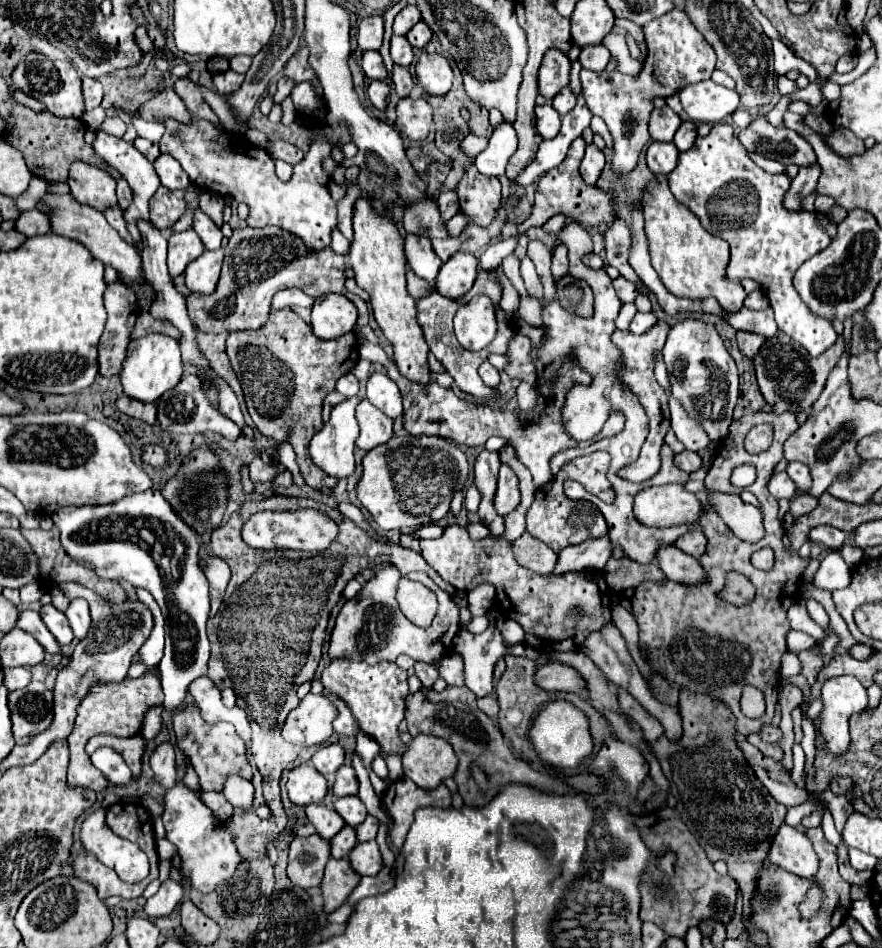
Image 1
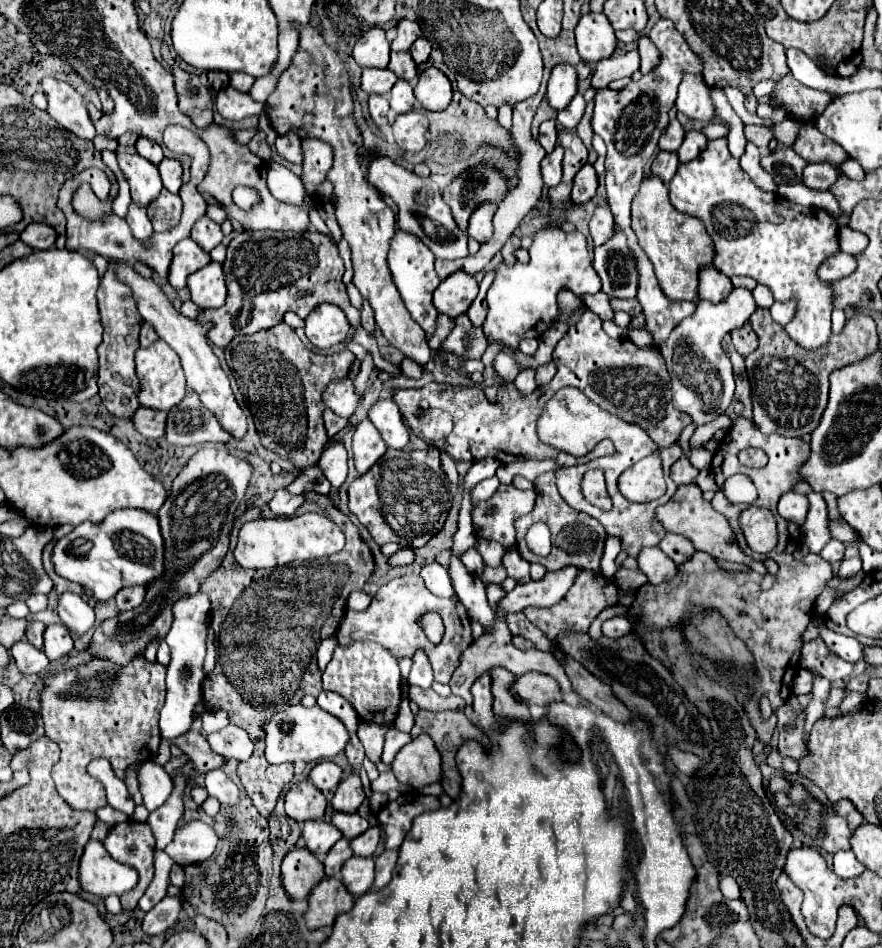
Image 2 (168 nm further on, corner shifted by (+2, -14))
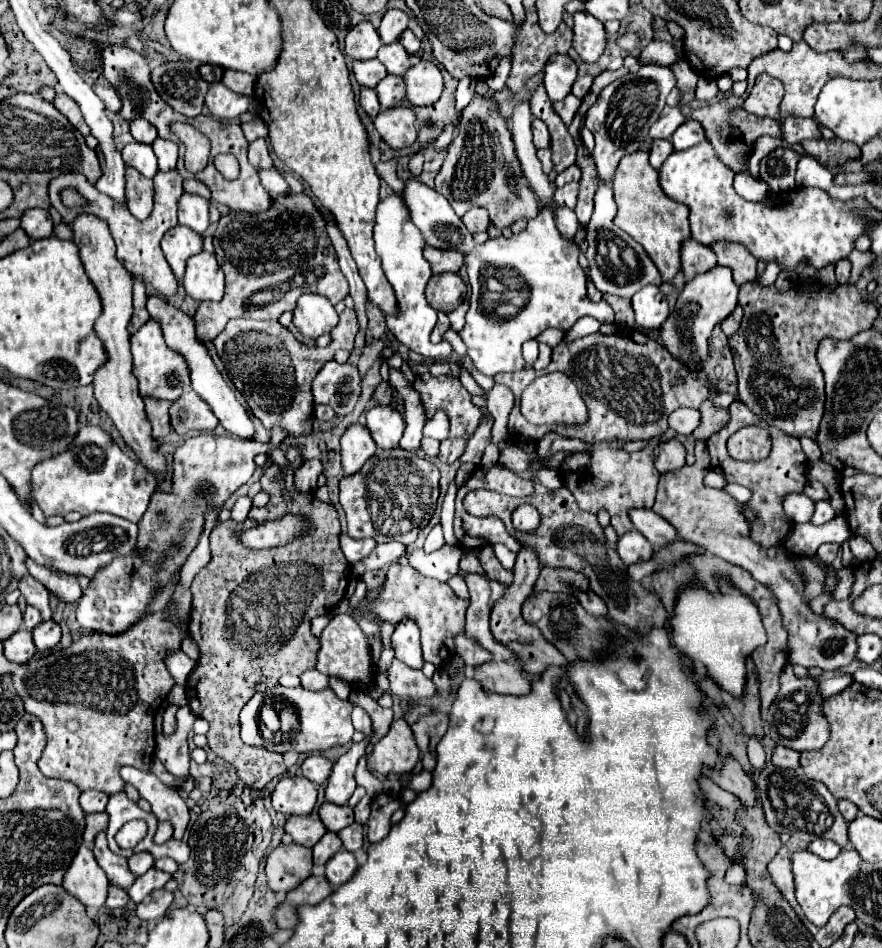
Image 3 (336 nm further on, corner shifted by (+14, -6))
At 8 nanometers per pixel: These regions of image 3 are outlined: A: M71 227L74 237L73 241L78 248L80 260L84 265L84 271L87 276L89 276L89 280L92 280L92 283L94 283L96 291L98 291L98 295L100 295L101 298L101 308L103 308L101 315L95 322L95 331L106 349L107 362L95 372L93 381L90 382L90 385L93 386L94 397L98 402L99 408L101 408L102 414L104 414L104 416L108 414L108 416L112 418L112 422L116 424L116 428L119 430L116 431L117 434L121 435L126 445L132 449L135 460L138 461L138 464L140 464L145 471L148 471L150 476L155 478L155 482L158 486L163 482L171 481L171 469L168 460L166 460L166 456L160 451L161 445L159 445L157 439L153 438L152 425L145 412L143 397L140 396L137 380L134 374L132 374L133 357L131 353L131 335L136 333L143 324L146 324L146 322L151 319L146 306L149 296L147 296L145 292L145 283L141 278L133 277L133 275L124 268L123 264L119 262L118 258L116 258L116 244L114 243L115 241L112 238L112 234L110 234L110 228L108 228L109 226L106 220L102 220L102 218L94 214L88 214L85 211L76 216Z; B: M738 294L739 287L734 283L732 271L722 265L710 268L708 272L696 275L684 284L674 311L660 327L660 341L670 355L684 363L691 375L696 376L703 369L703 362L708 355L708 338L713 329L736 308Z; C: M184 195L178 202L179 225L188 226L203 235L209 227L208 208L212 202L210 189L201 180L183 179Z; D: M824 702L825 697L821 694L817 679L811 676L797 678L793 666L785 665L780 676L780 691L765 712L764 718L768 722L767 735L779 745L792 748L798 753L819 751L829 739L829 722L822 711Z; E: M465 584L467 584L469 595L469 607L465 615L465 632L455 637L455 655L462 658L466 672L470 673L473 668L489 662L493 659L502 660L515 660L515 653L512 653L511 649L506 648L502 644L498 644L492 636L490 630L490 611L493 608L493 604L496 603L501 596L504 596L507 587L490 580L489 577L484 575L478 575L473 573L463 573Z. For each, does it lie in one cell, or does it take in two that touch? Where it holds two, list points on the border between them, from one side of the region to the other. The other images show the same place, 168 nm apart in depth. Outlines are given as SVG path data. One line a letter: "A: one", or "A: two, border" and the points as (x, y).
A: two, border (133, 277), (132, 312), (128, 323), (128, 331), (131, 334)
B: one
C: two, border (185, 193), (199, 194), (210, 202)
D: one
E: two, border (464, 634), (475, 639), (496, 657)

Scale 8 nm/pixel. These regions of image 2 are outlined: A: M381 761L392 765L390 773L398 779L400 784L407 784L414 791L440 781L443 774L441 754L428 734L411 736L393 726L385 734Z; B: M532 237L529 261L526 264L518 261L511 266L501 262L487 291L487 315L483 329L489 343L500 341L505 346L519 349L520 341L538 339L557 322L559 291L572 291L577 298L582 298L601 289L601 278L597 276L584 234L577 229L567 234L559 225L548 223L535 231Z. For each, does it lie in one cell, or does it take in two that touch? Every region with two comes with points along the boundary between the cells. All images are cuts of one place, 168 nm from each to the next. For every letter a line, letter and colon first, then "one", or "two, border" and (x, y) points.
A: two, border (413, 736), (395, 754), (391, 764)
B: one

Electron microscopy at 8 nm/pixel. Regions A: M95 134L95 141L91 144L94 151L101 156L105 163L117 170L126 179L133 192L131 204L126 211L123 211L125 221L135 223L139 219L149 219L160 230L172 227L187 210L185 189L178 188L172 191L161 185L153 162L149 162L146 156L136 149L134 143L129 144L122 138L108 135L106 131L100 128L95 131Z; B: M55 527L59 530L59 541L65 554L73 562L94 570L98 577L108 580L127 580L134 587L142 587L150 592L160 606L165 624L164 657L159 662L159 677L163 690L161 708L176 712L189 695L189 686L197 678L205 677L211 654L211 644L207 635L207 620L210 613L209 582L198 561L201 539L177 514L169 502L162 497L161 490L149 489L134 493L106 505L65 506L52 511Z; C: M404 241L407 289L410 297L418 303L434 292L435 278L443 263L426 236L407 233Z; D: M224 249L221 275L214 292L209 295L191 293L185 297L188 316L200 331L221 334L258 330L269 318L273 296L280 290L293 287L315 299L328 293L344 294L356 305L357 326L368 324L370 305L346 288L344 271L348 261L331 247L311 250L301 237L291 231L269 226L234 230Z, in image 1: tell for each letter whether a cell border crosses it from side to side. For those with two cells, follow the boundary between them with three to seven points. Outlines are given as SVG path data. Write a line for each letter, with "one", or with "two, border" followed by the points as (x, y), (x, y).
A: two, border (161, 185), (148, 201), (149, 218)
B: one
C: two, border (407, 267), (423, 280), (434, 283)
D: one

